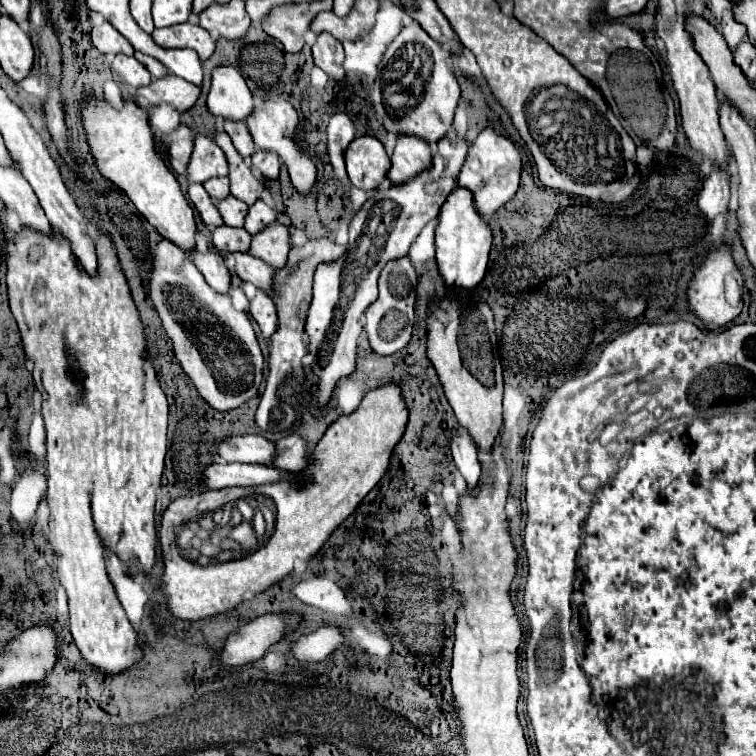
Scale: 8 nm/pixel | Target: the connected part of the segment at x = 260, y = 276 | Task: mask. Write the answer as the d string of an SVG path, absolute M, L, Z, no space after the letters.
M237 253L235 255L235 271L243 281L253 283L257 289L265 291L269 297L275 295L275 287L273 287L273 275L275 271L263 263L261 259L249 255L249 253Z

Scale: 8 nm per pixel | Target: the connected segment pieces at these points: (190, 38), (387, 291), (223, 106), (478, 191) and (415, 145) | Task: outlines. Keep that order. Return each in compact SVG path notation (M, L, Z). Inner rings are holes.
M181 23L181 25L173 25L173 27L165 27L165 29L155 29L151 33L151 37L157 45L161 45L165 49L175 49L175 47L195 49L201 61L209 59L215 51L215 41L211 39L211 35L203 27L191 25L191 23Z
M407 257L391 261L381 271L379 297L365 313L365 317L367 317L365 329L369 333L369 343L375 353L393 355L409 343L411 331L413 331L413 321L415 321L415 287L417 287L417 273Z
M215 67L211 73L211 91L207 95L209 113L245 121L253 111L253 97L245 77L235 67Z
M485 127L469 147L465 167L461 167L457 183L473 191L477 209L487 219L515 195L519 187L519 175L521 175L521 155L517 147L507 137L495 133L493 127Z
M397 135L387 177L393 183L403 183L403 179L413 179L413 175L429 167L429 157L431 149L423 139L415 135Z

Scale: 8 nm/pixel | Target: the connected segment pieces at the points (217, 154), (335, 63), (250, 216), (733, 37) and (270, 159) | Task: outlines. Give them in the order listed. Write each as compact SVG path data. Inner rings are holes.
M197 133L195 135L195 147L189 163L189 181L191 183L205 183L213 177L227 175L227 159L219 145L215 145L213 139Z
M321 33L313 45L313 59L315 65L321 67L331 79L341 81L345 71L341 67L345 55L343 55L343 45L329 33Z
M259 199L255 205L249 207L249 213L245 217L245 229L251 235L255 235L255 233L261 233L267 225L275 223L275 219L277 219L277 213Z
M729 9L723 13L721 31L723 31L723 37L725 37L725 41L727 41L727 45L729 45L731 49L735 49L735 47L741 43L741 39L745 37L745 25L737 23L737 21L733 19L733 13L731 13Z
M255 151L253 153L253 165L261 171L261 175L265 179L277 179L279 177L279 167L281 167L281 161L275 153L269 153L269 151Z

